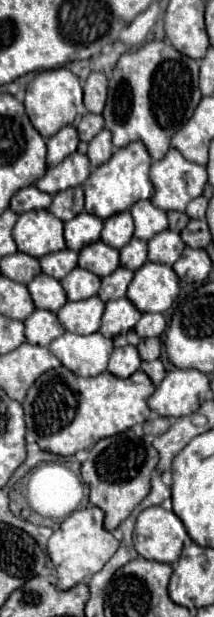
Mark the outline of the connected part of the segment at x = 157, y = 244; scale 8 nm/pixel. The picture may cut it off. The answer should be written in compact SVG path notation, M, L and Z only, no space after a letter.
M166 229L148 241L148 259L162 265L174 265L174 261L182 255L184 247L186 245L180 235L176 231Z

